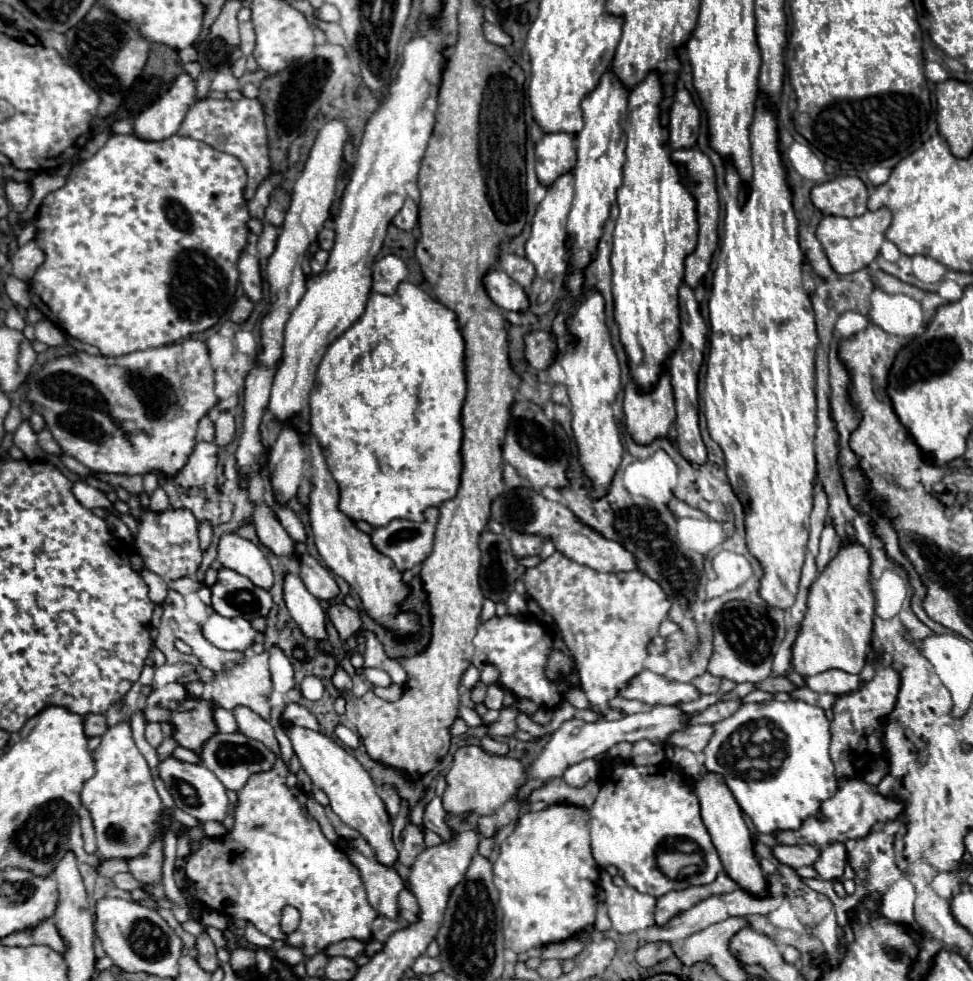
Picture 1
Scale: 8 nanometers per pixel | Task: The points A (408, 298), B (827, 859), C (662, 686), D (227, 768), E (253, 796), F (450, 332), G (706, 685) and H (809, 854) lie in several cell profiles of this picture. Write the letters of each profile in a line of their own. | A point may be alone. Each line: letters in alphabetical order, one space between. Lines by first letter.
A F
B
C
D
E
G
H

